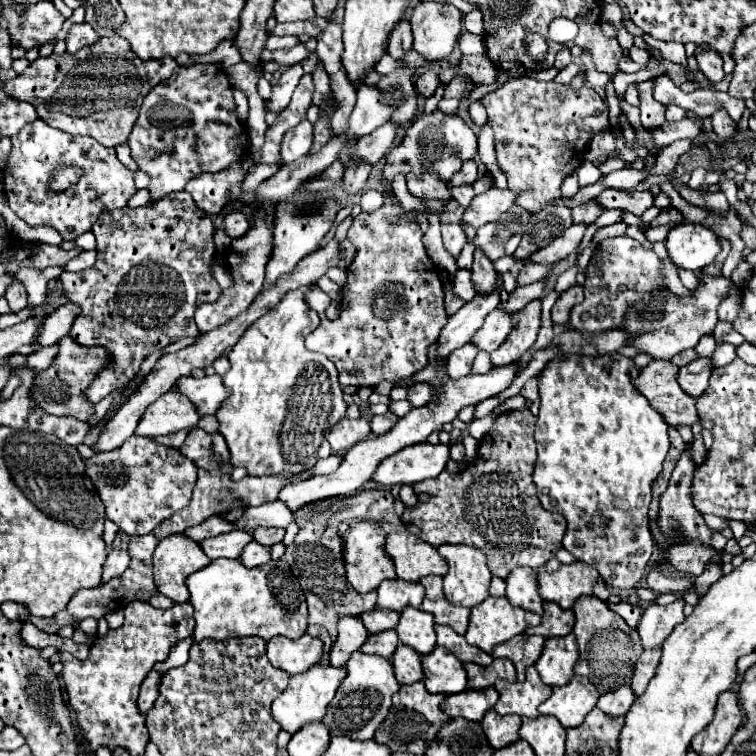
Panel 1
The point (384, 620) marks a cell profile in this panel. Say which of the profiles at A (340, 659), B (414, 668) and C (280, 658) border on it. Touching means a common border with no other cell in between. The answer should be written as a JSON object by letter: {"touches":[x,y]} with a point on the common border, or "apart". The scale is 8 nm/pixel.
{"A":{"touches":[363,624]},"B":"apart","C":"apart"}

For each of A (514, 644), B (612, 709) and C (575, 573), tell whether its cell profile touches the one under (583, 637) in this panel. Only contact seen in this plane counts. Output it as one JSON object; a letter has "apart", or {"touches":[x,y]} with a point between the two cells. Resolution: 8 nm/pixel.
{"A":"apart","B":{"touches":[615,688]},"C":{"touches":[581,596]}}

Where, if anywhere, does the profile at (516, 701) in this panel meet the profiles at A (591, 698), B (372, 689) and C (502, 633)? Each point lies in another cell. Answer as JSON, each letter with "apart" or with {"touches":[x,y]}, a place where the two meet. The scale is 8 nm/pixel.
{"A":{"touches":[544,700]},"B":"apart","C":"apart"}

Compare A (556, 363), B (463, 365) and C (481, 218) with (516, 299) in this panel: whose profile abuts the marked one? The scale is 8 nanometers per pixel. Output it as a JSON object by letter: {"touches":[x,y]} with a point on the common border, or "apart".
{"A":"apart","B":"apart","C":"apart"}

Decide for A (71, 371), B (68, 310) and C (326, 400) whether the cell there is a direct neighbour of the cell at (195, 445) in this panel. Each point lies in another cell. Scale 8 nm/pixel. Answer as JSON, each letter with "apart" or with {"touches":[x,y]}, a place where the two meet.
{"A":"apart","B":"apart","C":{"touches":[228,449]}}

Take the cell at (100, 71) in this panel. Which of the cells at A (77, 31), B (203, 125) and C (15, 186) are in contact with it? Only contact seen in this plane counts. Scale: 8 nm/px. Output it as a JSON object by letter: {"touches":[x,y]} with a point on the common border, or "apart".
{"A":{"touches":[83,46]},"B":{"touches":[144,97]},"C":{"touches":[75,133]}}

